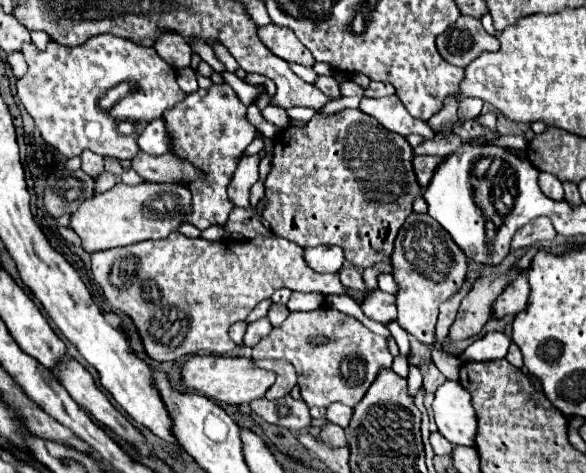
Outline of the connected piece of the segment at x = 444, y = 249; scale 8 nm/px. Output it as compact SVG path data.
M412 212L396 236L390 262L392 276L398 284L396 292L398 324L406 332L414 334L420 342L432 344L440 304L450 300L450 296L454 296L458 288L462 288L464 284L468 272L464 252L454 244L448 232L432 216Z

